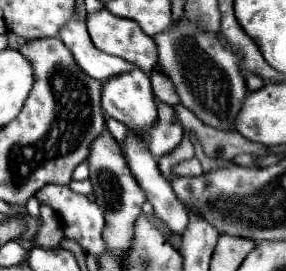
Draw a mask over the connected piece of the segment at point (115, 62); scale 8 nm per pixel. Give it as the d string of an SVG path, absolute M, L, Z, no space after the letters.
M73 16L71 24L67 24L67 28L63 28L63 32L59 32L59 38L75 54L75 62L79 64L79 68L83 68L83 72L87 72L89 76L93 76L101 82L105 82L113 76L121 76L121 74L137 70L135 64L97 50L89 38L85 20L79 20L77 16Z

